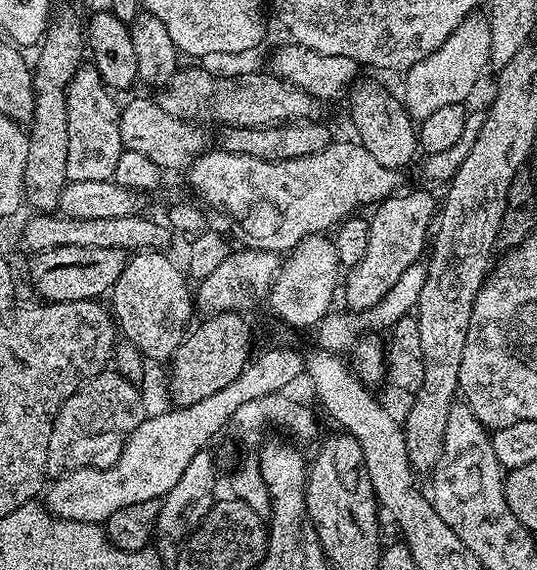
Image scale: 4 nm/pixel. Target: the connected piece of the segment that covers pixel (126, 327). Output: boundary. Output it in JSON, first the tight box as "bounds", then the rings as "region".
{"bounds":[109,252,192,360],"region":[[[163,252],[132,253],[121,276],[117,276],[115,287],[109,292],[109,306],[113,311],[118,333],[132,346],[137,347],[140,355],[147,360],[170,359],[175,349],[183,343],[192,325],[192,287],[191,290],[187,287],[188,279],[184,271],[180,267],[179,271],[167,256]]]}

